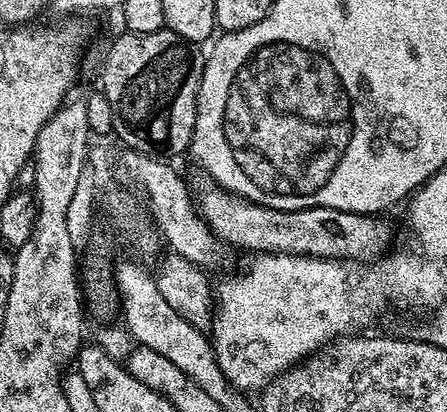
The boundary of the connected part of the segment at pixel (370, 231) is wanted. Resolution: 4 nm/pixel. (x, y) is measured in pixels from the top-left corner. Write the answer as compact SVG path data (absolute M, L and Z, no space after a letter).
M207 186L198 196L198 211L213 234L227 245L245 248L248 254L281 252L287 256L313 256L327 260L355 260L375 262L389 251L392 228L367 212L343 212L326 206L302 210L274 210L270 206L251 204L250 201Z

